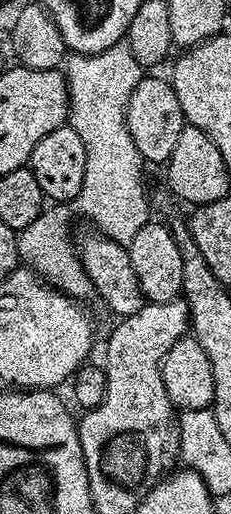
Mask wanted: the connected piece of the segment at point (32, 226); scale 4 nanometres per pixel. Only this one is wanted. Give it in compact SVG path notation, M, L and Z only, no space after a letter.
M55 203L44 208L42 213L29 223L29 227L18 230L19 260L28 269L34 269L48 285L67 294L72 299L91 297L93 290L89 275L83 269L76 242L71 241L71 208L67 203Z

